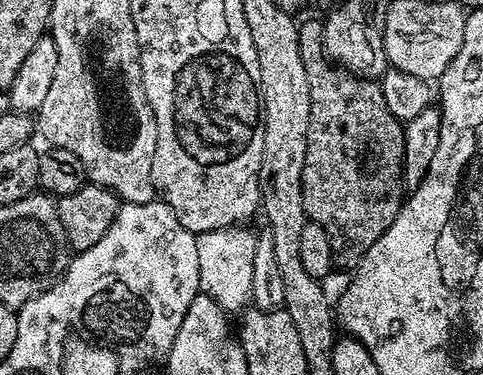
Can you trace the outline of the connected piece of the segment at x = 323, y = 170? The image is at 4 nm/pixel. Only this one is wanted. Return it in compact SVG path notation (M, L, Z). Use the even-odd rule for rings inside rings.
M322 20L299 25L299 46L311 88L305 171L301 171L305 211L329 235L336 266L354 271L365 251L389 231L405 200L404 122L396 119L385 105L378 80L359 77L329 60L323 51ZM371 140L379 141L379 173L366 173L359 162L363 144Z

